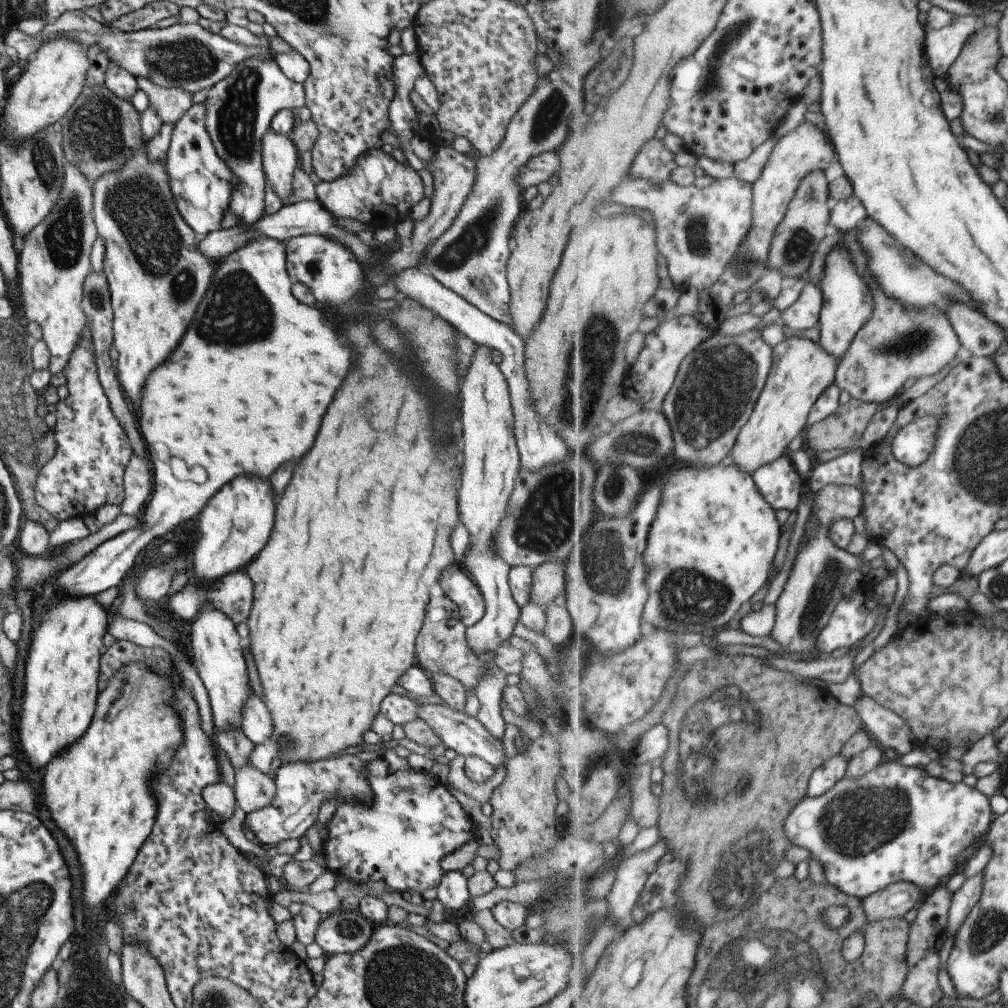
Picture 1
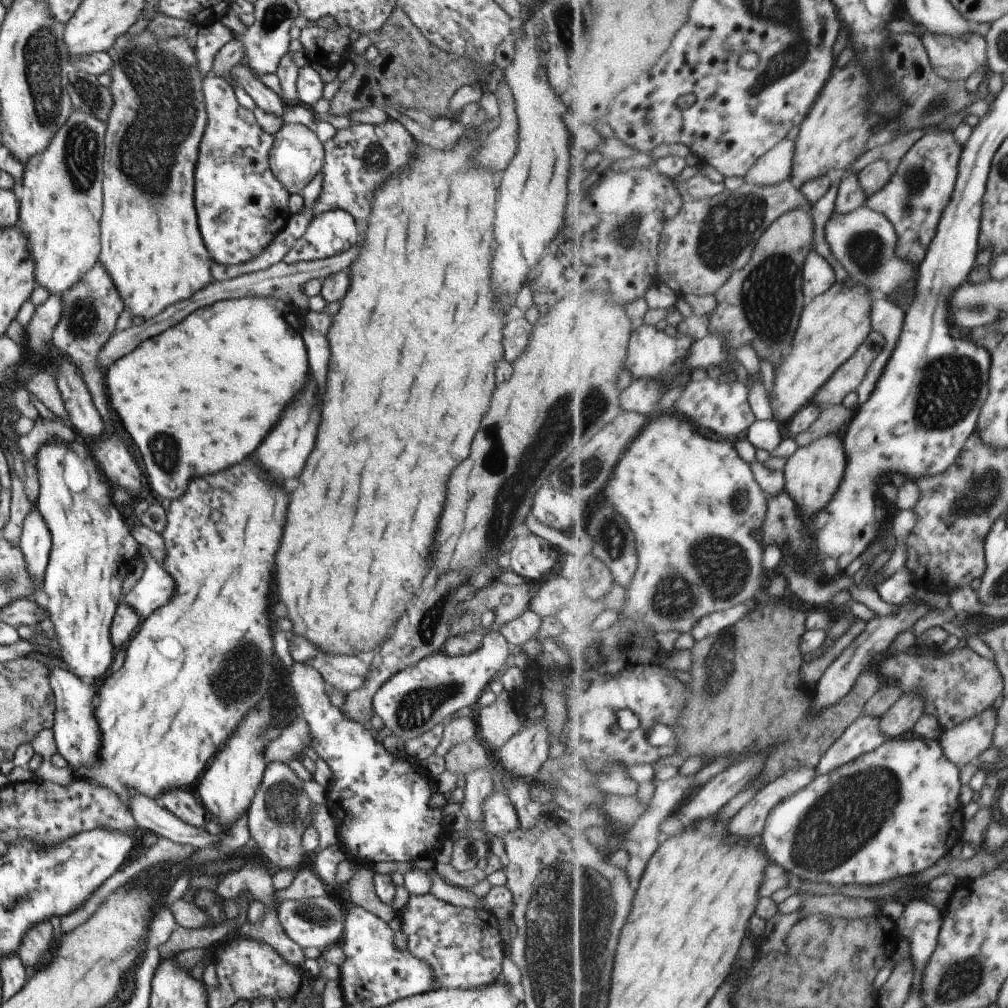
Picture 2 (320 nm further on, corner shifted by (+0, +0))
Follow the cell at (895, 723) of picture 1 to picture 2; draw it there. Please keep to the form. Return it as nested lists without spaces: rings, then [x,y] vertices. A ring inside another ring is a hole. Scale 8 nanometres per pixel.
[[[993,705],[981,715],[950,728],[941,738],[941,746],[949,760],[957,762],[959,768],[977,761],[994,744],[994,734],[999,722],[998,707]]]

